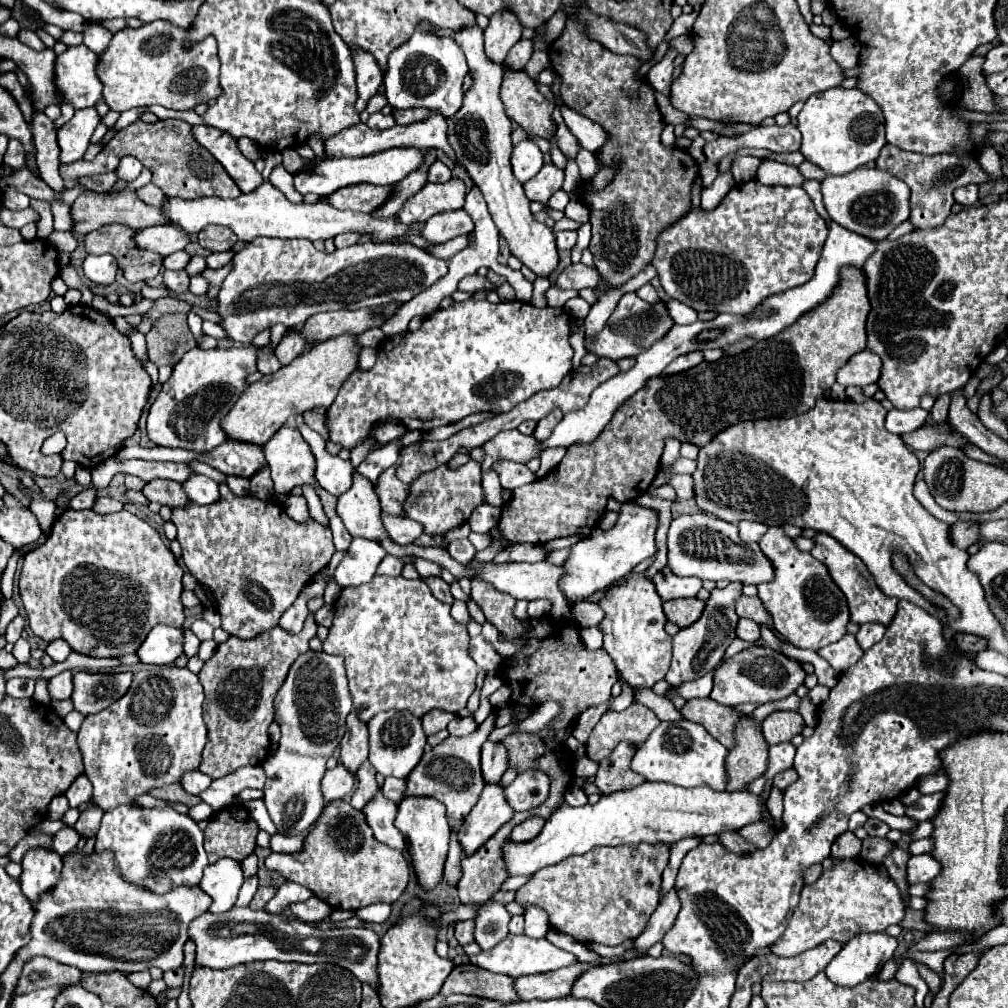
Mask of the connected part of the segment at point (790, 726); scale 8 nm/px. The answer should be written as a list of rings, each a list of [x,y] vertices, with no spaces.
[[[773,712],[763,720],[763,734],[769,744],[789,742],[803,728],[805,722],[799,712]]]

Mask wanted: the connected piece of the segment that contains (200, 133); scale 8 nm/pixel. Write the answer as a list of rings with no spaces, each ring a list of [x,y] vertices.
[[[195,126],[193,136],[197,136],[197,142],[201,142],[201,146],[205,146],[221,162],[241,192],[253,192],[263,184],[263,176],[255,170],[253,162],[239,152],[233,136],[211,126]]]

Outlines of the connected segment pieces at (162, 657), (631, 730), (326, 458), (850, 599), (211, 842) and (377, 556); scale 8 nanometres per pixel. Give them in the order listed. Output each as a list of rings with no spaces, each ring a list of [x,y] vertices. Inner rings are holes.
[[[157,624],[147,634],[137,656],[141,658],[143,664],[155,664],[155,666],[173,664],[183,654],[183,632],[185,628]]]
[[[633,702],[623,712],[605,712],[587,740],[587,756],[601,762],[621,740],[639,746],[655,726],[659,726],[659,718],[639,702]]]
[[[308,425],[300,426],[299,431],[317,458],[315,476],[317,476],[317,482],[321,484],[321,488],[333,496],[341,496],[343,492],[347,492],[353,484],[353,470],[355,470],[351,466],[351,462],[329,454],[325,450],[323,438]]]
[[[827,534],[815,536],[815,548],[811,550],[811,554],[829,568],[831,578],[835,580],[835,584],[845,594],[847,606],[849,606],[849,620],[853,624],[861,626],[867,622],[879,622],[883,626],[889,626],[889,622],[893,620],[893,616],[897,612],[897,598],[885,596],[881,592],[881,588],[875,584],[873,574],[867,570],[867,566],[857,556],[853,556],[845,546],[841,546],[835,538],[829,538]]]
[[[231,804],[221,812],[215,812],[203,832],[209,862],[217,862],[221,858],[243,862],[243,858],[255,850],[259,826],[243,804]]]
[[[353,538],[347,554],[339,562],[335,570],[335,580],[339,586],[359,586],[369,582],[375,576],[375,570],[385,556],[385,550],[377,546],[377,542],[369,542],[365,538]]]

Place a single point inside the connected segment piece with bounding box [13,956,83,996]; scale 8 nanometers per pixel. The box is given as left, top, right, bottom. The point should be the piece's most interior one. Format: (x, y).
(39, 972)

